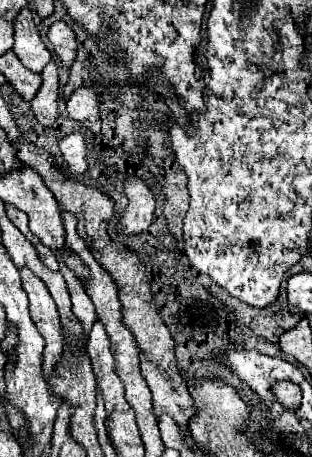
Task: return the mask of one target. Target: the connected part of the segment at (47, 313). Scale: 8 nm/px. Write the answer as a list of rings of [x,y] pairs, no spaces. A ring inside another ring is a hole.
[[[21,267],[21,285],[29,297],[29,313],[45,339],[43,351],[43,371],[51,373],[61,359],[61,321],[57,315],[57,307],[45,287],[45,283],[33,275],[29,267]]]

